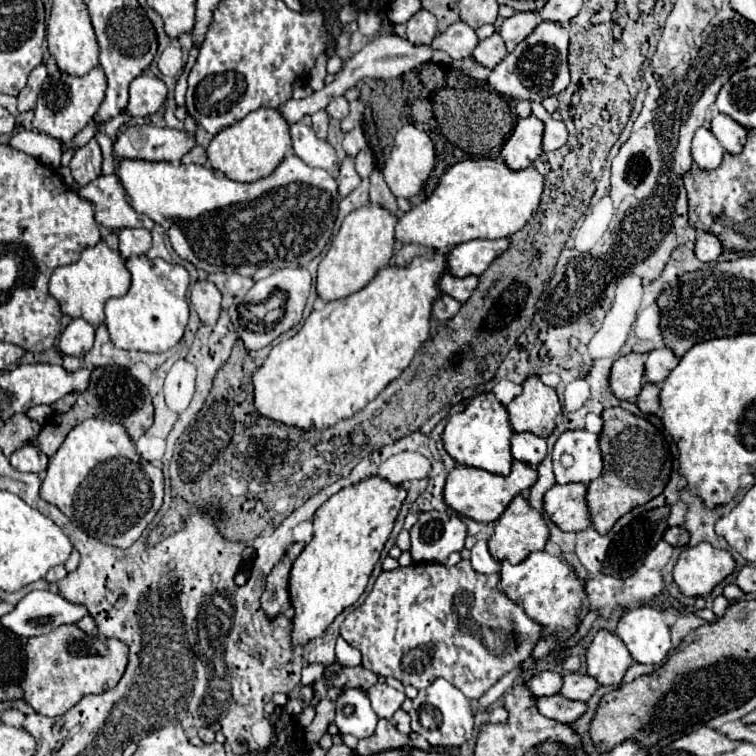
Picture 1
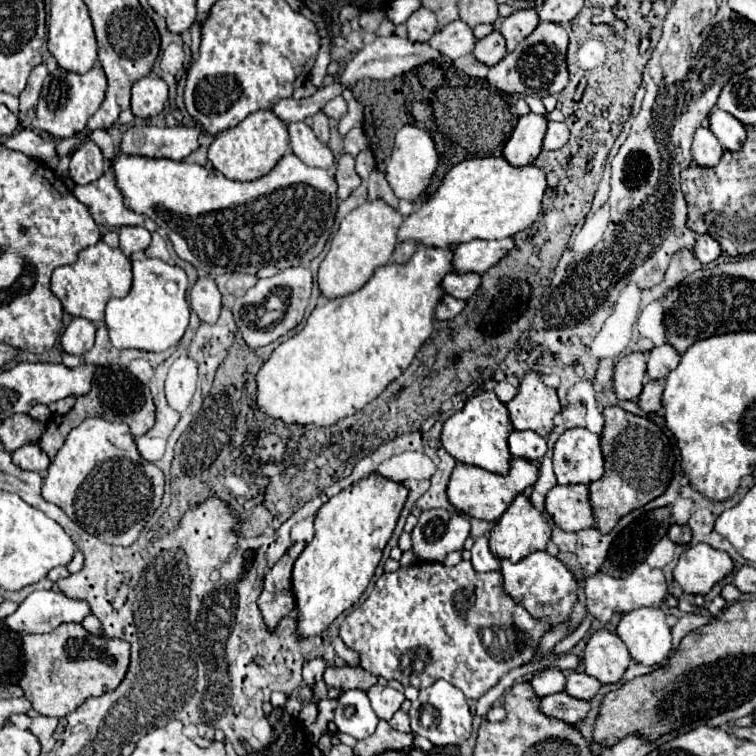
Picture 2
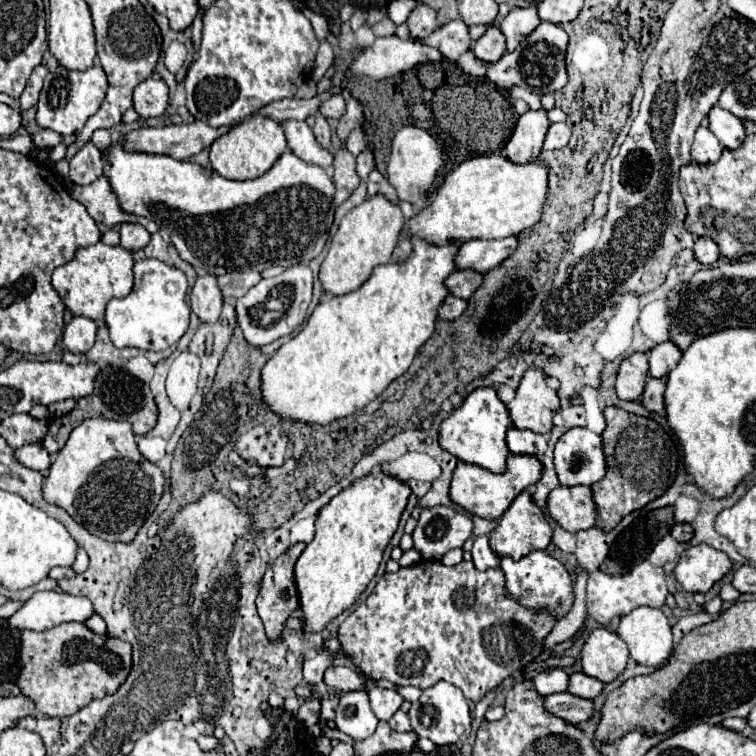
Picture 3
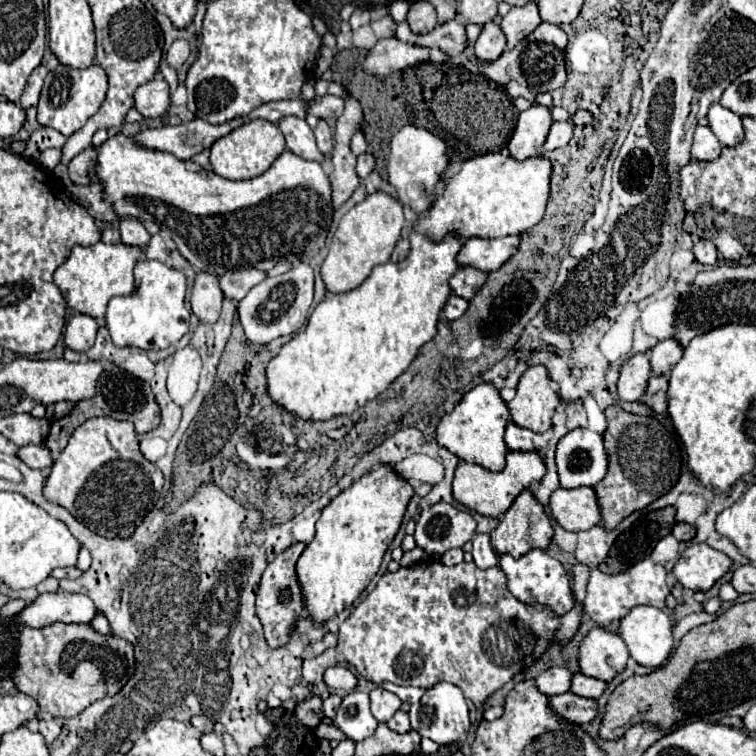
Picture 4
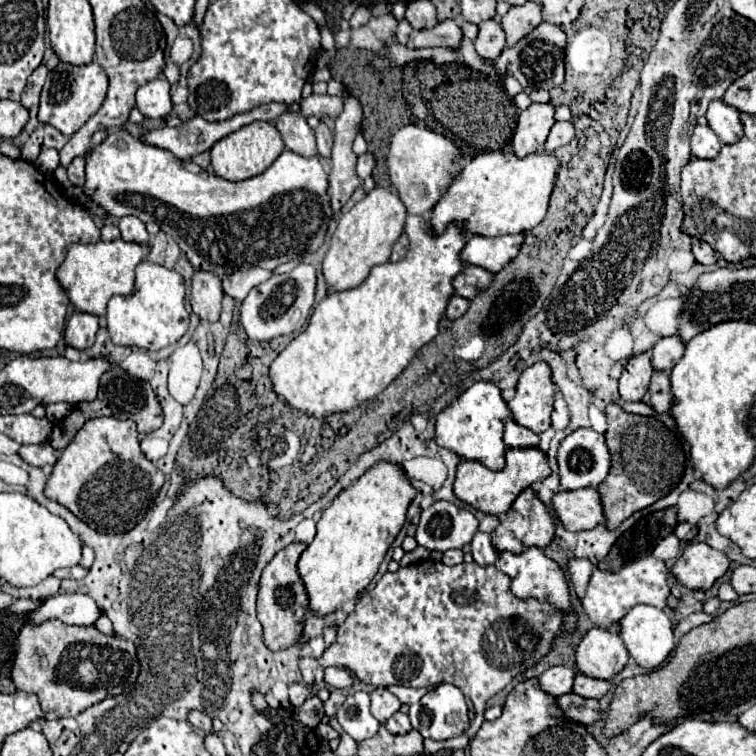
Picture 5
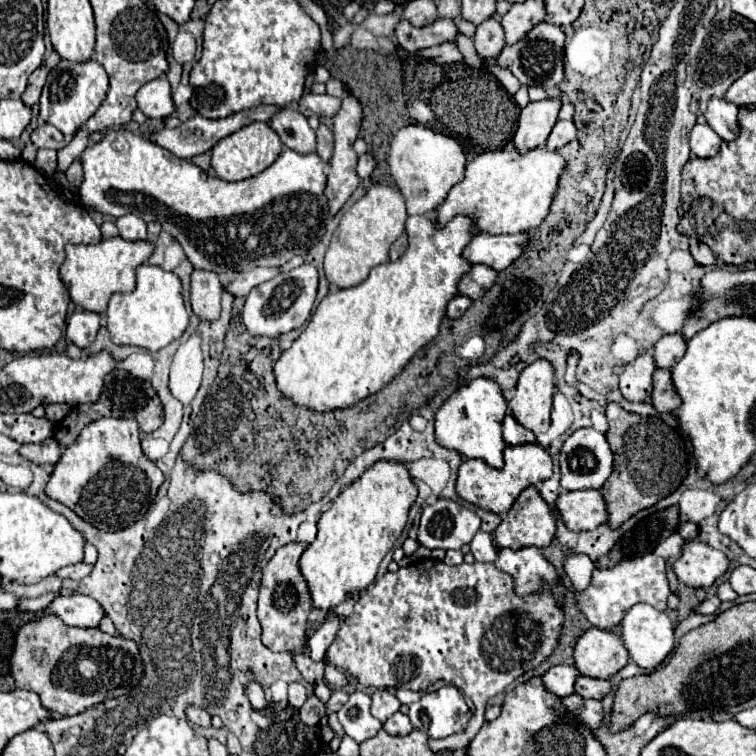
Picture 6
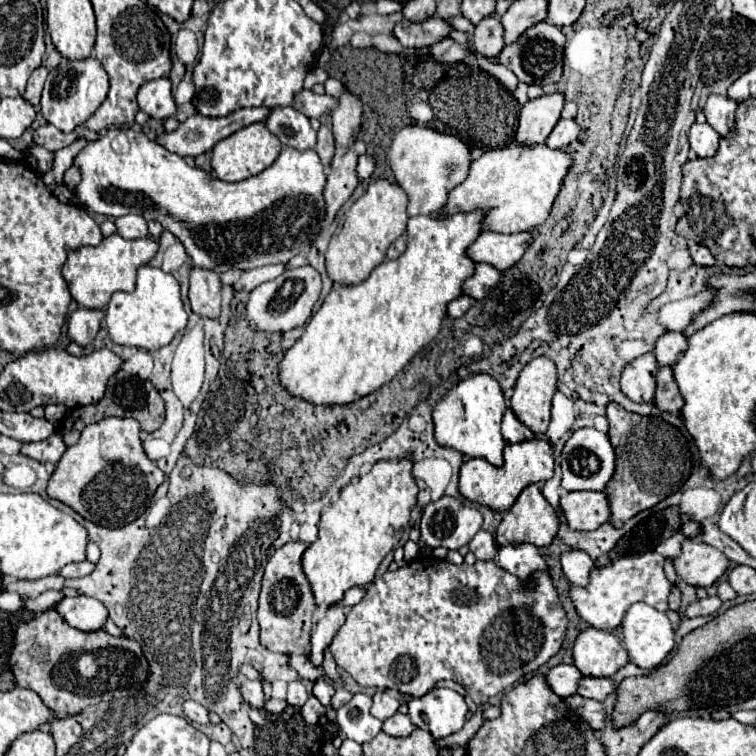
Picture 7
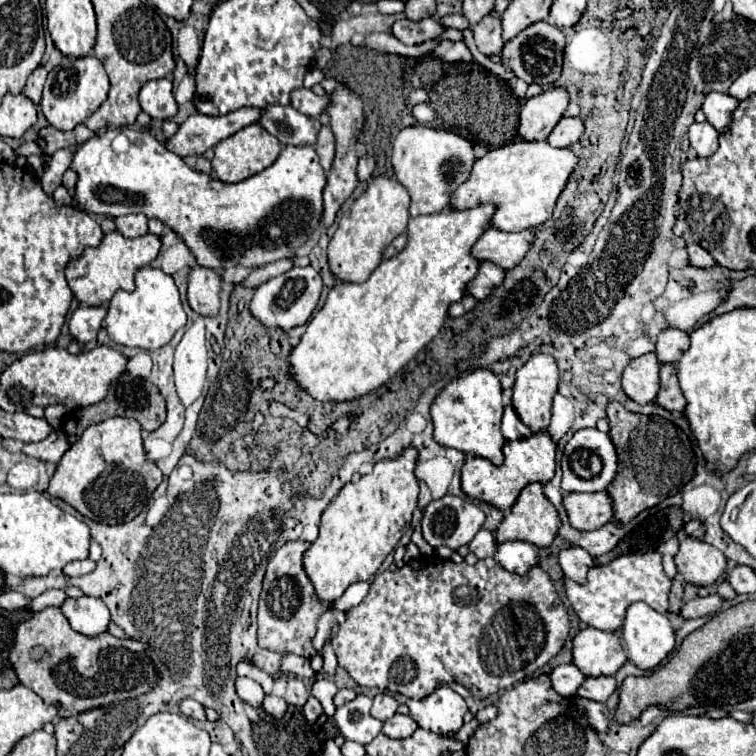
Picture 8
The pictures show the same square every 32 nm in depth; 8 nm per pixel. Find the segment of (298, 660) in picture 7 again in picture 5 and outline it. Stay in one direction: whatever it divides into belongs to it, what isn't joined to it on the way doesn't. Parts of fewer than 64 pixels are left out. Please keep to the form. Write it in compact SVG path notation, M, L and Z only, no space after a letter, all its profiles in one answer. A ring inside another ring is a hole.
M420 560L398 572L386 572L378 584L360 596L354 610L344 620L344 626L338 626L336 642L324 650L320 658L300 658L300 672L304 682L314 686L322 682L324 670L328 666L344 666L356 674L366 684L384 688L388 684L412 686L412 688L430 688L440 682L450 682L458 686L466 698L472 700L476 708L476 718L470 722L466 734L445 741L425 739L426 752L436 754L440 748L458 750L468 746L468 740L484 722L484 706L488 698L500 692L506 684L512 682L516 674L532 668L542 656L552 648L554 638L562 630L562 614L546 602L538 600L520 600L510 592L510 578L500 572L496 566L478 566L456 564L446 566L434 560Z

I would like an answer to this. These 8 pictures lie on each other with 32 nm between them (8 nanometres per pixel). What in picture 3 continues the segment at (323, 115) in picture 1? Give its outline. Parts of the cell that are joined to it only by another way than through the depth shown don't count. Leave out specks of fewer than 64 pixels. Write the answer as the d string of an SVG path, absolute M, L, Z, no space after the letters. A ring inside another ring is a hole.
M316 116L316 124L312 130L314 130L314 136L320 142L320 146L330 150L330 126L328 126L324 116Z

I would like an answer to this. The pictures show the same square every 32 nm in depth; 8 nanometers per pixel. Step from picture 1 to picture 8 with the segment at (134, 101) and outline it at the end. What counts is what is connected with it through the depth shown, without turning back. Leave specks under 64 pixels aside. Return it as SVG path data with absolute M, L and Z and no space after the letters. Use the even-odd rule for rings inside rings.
M160 78L160 80L150 80L144 84L140 90L138 102L146 114L152 118L168 120L174 118L178 112L178 104L172 94L172 80L170 78Z

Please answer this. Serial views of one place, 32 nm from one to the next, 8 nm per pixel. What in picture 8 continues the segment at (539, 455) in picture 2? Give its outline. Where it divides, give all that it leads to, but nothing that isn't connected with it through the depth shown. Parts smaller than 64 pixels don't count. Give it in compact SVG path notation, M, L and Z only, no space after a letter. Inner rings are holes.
M506 406L502 416L502 434L506 440L520 440L532 436L532 430L518 418L512 406Z

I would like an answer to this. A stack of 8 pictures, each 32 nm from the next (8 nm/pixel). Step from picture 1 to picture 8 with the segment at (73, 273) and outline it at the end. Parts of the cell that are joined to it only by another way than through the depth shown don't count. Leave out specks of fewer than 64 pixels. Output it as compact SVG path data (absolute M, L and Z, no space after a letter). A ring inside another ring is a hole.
M118 230L104 236L100 246L84 248L80 258L68 262L64 274L68 286L78 302L84 306L106 306L116 290L134 290L134 274L138 268L150 264L160 250L160 238L154 234L146 234L140 238L124 238Z

